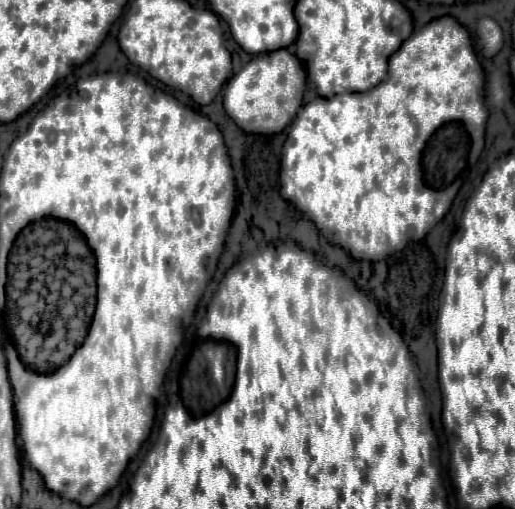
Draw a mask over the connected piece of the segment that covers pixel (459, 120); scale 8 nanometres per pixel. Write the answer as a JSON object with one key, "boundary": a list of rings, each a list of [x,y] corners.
{"boundary":[[[439,17],[427,23],[423,29],[419,29],[413,37],[403,41],[399,51],[391,57],[389,63],[389,75],[373,89],[363,93],[339,93],[335,97],[317,97],[303,105],[293,119],[291,127],[287,129],[287,139],[283,145],[283,161],[281,161],[281,195],[291,201],[299,211],[309,217],[319,231],[333,243],[347,249],[355,259],[369,259],[369,261],[381,261],[383,257],[389,257],[393,251],[405,249],[411,241],[423,239],[431,227],[437,223],[435,211],[437,205],[451,205],[451,197],[447,195],[447,189],[455,183],[457,175],[469,165],[473,157],[477,157],[483,151],[485,143],[485,127],[487,127],[487,107],[483,101],[483,85],[485,85],[485,73],[483,67],[475,55],[475,49],[471,45],[469,31],[455,19],[455,17]]]}

